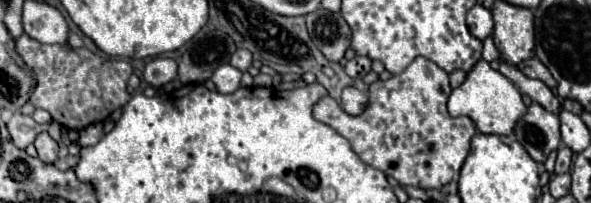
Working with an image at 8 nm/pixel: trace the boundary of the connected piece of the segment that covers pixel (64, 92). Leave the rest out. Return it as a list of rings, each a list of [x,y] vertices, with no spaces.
[[[22,35],[16,41],[16,53],[36,75],[30,103],[46,109],[52,119],[66,129],[82,131],[92,123],[104,121],[130,101],[126,85],[132,75],[132,65],[124,59],[114,59],[114,63],[110,63],[102,57],[96,59],[96,55],[86,47],[72,49],[70,45],[44,45],[28,35]]]

